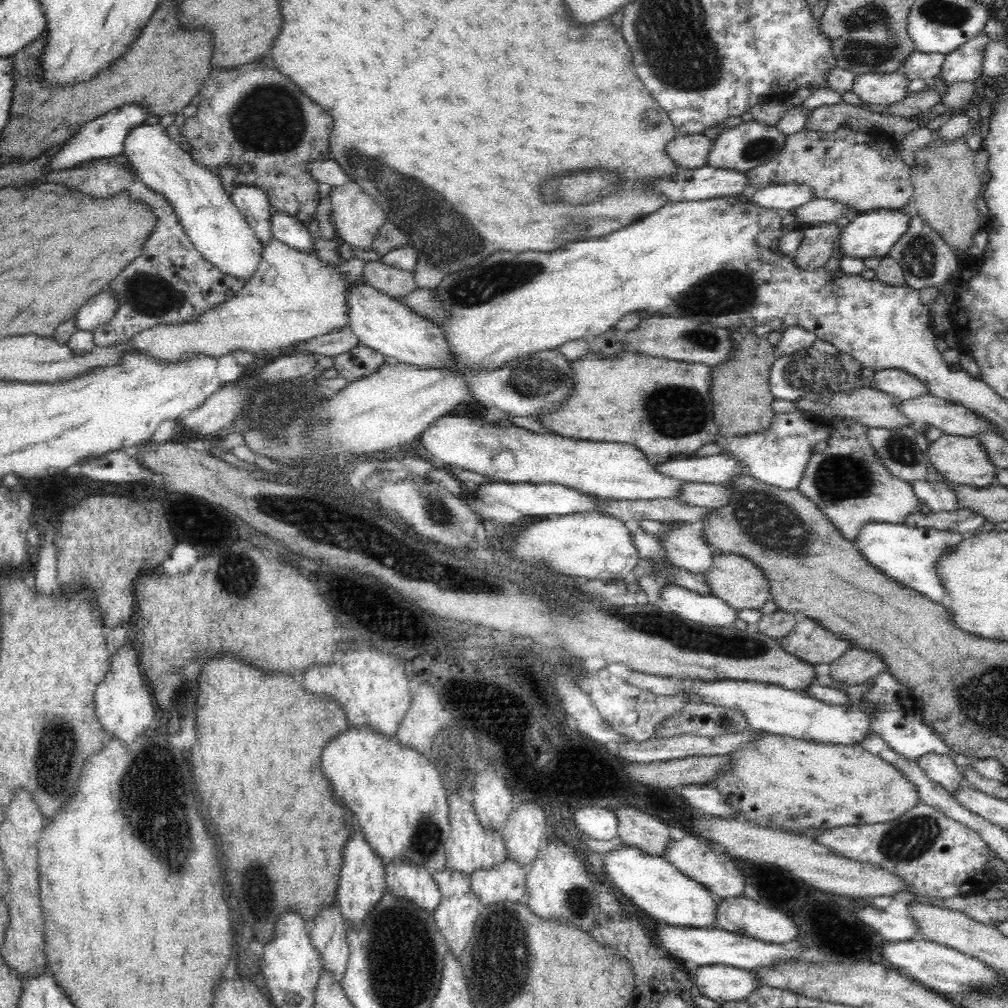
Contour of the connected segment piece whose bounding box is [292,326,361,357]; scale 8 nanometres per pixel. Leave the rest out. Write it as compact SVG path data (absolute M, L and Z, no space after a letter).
M348 326L341 328L339 331L332 331L324 336L317 336L309 341L299 344L299 348L292 349L294 351L315 352L324 356L338 356L345 352L350 352L356 348L361 342Z

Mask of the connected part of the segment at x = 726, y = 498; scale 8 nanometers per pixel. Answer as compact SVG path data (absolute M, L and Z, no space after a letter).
M686 483L681 488L679 500L692 506L719 509L725 507L732 498L733 490L729 483L724 485L708 483Z

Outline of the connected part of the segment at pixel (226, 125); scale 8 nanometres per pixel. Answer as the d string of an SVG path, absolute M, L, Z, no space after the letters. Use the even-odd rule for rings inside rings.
M244 64L240 68L214 68L210 78L202 84L200 94L196 99L197 113L188 117L184 125L180 126L182 145L188 143L186 152L195 163L204 166L216 177L221 175L222 167L230 167L236 171L234 176L235 186L252 186L261 188L270 199L270 204L275 212L285 212L293 219L306 221L311 219L319 203L318 186L308 175L306 166L316 160L331 158L331 134L334 120L326 110L320 110L294 82L280 76L276 70L267 65ZM252 157L252 170L244 173L240 168Z

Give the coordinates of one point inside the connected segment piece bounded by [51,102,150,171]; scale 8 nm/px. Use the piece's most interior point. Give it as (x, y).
(104, 137)

